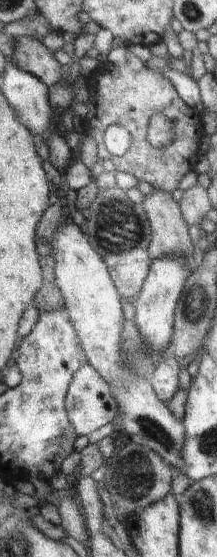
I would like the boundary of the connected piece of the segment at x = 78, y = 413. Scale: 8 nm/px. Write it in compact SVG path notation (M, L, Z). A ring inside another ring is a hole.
M90 365L79 369L66 395L67 413L79 435L90 435L116 417L109 383Z

